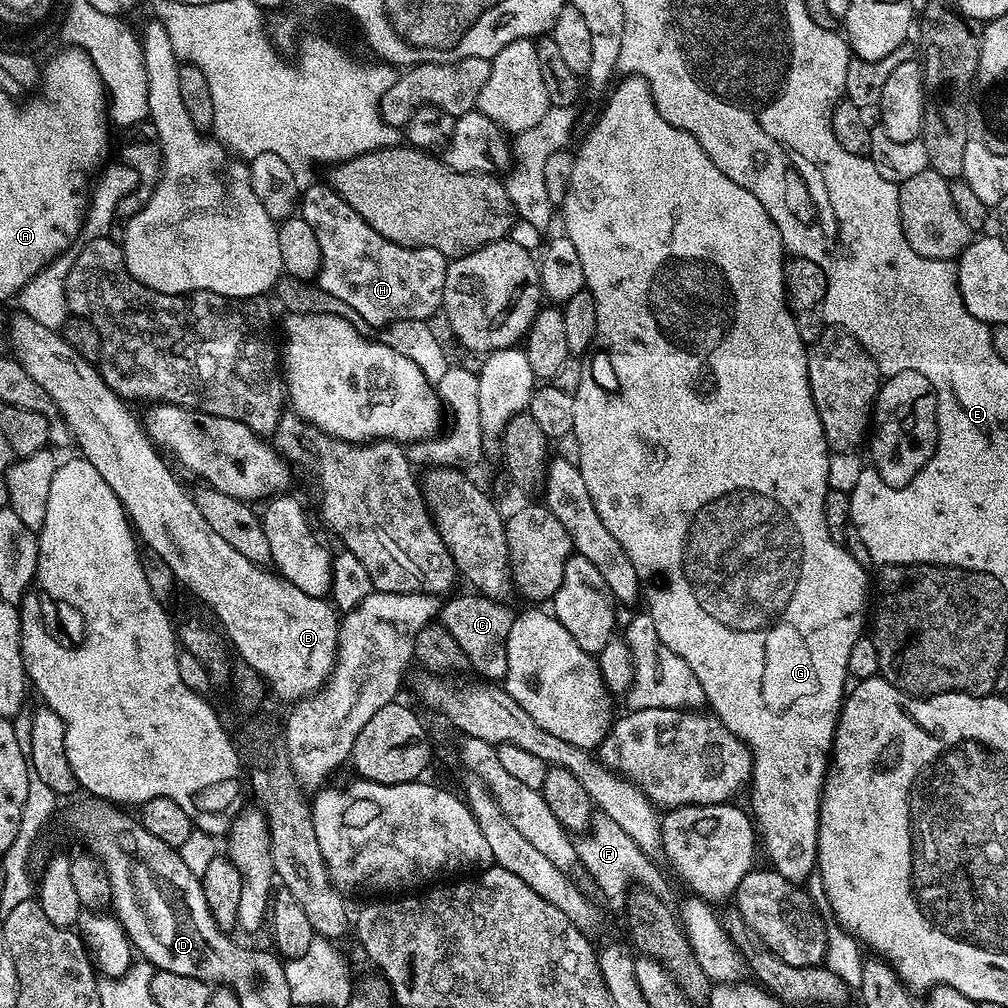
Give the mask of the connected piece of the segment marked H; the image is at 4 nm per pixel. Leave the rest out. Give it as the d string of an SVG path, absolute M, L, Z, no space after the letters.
M324 182L303 189L298 201L298 212L306 222L310 222L310 226L314 226L314 238L318 238L322 254L318 273L319 288L326 294L332 294L346 302L359 319L364 319L368 324L389 326L402 319L428 322L432 320L431 316L435 312L441 311L449 257L443 256L433 248L407 248L382 238L382 234L374 231L333 188Z

